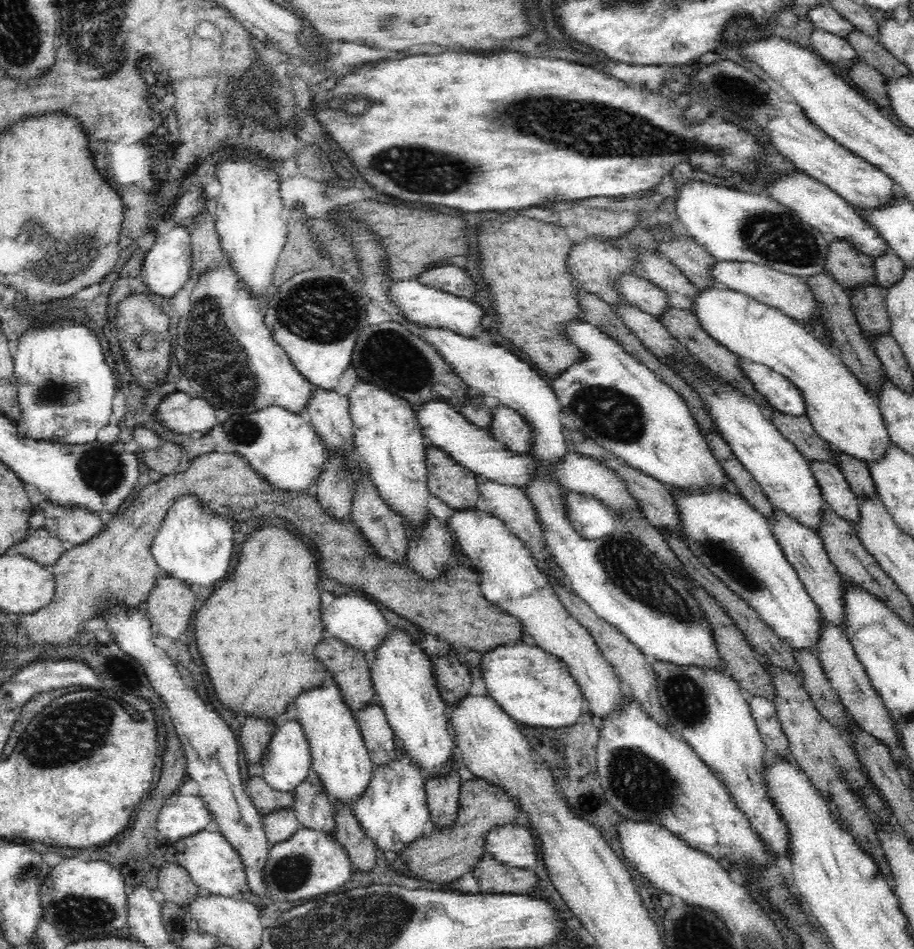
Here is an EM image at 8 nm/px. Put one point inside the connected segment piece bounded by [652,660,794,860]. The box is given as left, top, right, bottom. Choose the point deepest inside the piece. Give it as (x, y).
(704, 706)

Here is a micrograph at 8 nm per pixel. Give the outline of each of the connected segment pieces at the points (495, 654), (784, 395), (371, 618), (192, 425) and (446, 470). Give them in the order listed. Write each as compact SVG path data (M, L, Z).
M522 639L514 643L499 643L481 654L481 658L486 668L483 679L487 696L518 722L546 728L572 726L587 708L582 691L567 664L538 645L528 646Z
M742 361L742 371L754 383L754 388L770 401L772 410L792 416L806 415L806 396L790 379L761 363Z
M353 590L352 594L342 594L334 597L333 602L323 608L322 624L324 625L323 638L332 636L348 642L350 646L356 646L358 650L364 650L370 657L378 642L386 635L390 625L380 612L377 600L370 598L365 591Z
M176 390L161 401L155 410L155 418L176 434L193 434L194 436L207 434L218 422L216 409L206 399L190 397L186 392L178 392Z
M433 444L426 447L427 489L431 496L436 496L455 512L472 510L480 496L478 479L468 470L462 469L448 453Z

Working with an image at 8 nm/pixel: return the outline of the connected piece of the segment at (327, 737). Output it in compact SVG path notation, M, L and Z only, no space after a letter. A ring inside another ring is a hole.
M327 681L328 684L320 682L318 686L302 690L294 702L309 744L311 770L321 778L332 800L337 798L340 802L353 804L370 782L373 759L366 748L355 711L344 702L337 683Z

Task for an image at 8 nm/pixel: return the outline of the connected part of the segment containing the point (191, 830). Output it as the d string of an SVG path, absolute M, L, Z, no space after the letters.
M176 792L166 799L157 820L157 829L161 838L174 844L205 830L210 822L212 816L202 798Z

